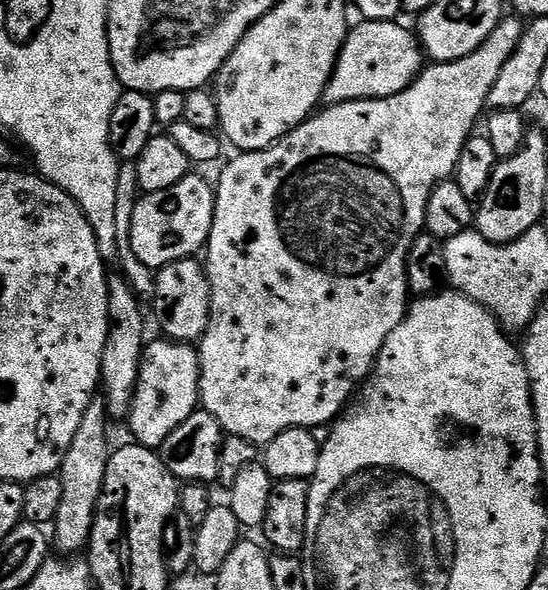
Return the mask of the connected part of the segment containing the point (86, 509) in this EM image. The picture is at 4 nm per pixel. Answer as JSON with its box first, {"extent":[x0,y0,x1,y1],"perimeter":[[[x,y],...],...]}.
{"extent":[51,395,111,558],"perimeter":[[[102,395],[93,397],[88,410],[71,438],[71,446],[61,463],[59,475],[63,482],[63,502],[59,502],[59,514],[51,525],[51,540],[62,557],[69,558],[88,549],[89,539],[93,533],[93,523],[97,517],[97,499],[101,496],[103,482],[111,455],[109,448],[109,424],[111,417]]]}

